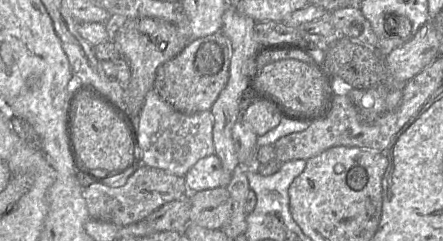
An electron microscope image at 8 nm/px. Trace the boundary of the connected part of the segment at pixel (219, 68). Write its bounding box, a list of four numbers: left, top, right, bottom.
[154,31,231,114]

